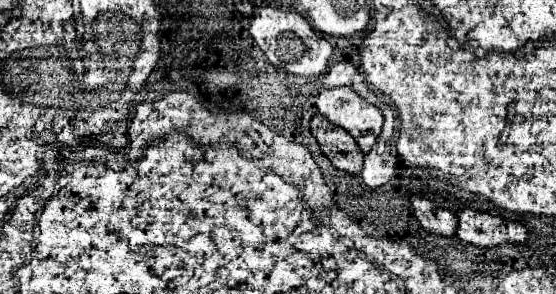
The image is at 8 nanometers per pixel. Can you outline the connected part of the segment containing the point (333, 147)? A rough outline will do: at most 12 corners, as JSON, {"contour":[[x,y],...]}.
{"contour":[[312,117],[310,131],[336,169],[358,175],[364,153],[348,131]]}

